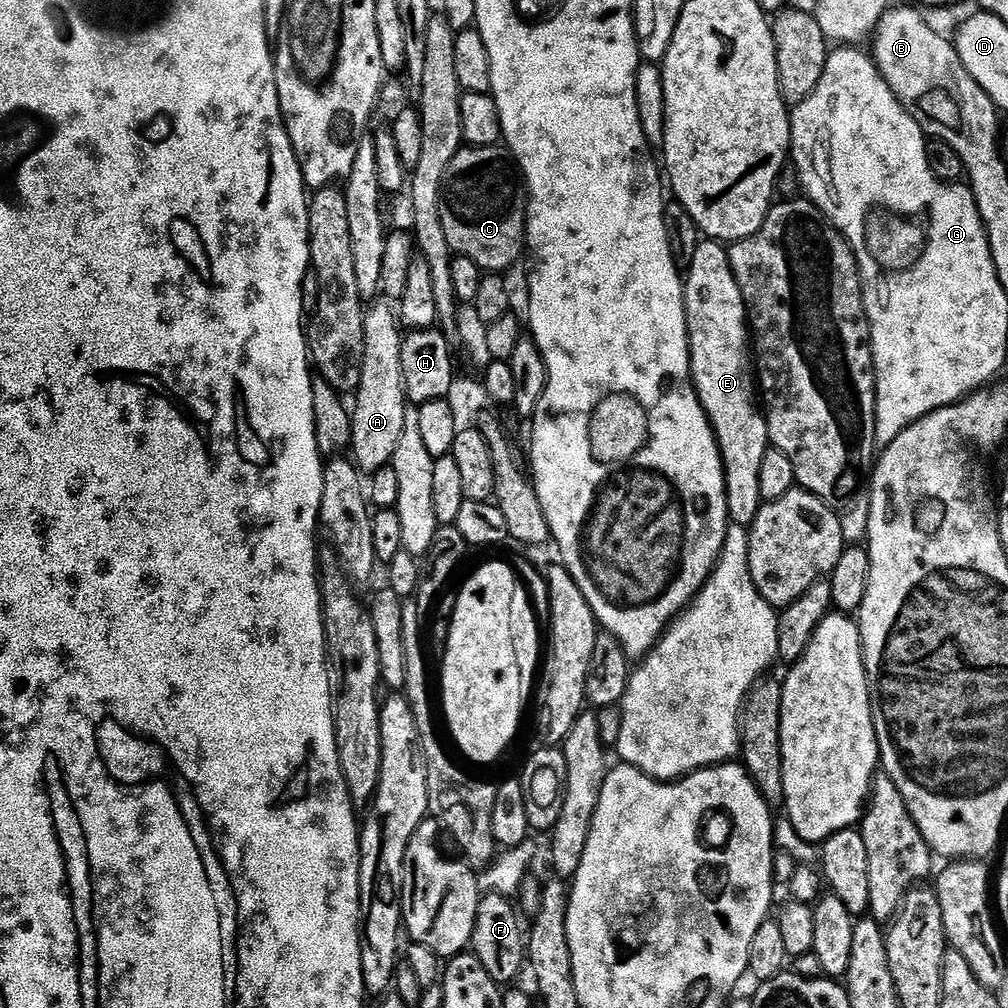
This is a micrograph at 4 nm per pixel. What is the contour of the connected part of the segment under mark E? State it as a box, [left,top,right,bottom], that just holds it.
[685,239,770,526]

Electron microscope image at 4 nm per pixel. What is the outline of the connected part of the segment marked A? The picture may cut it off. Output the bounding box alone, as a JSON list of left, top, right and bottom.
[351,303,409,474]

